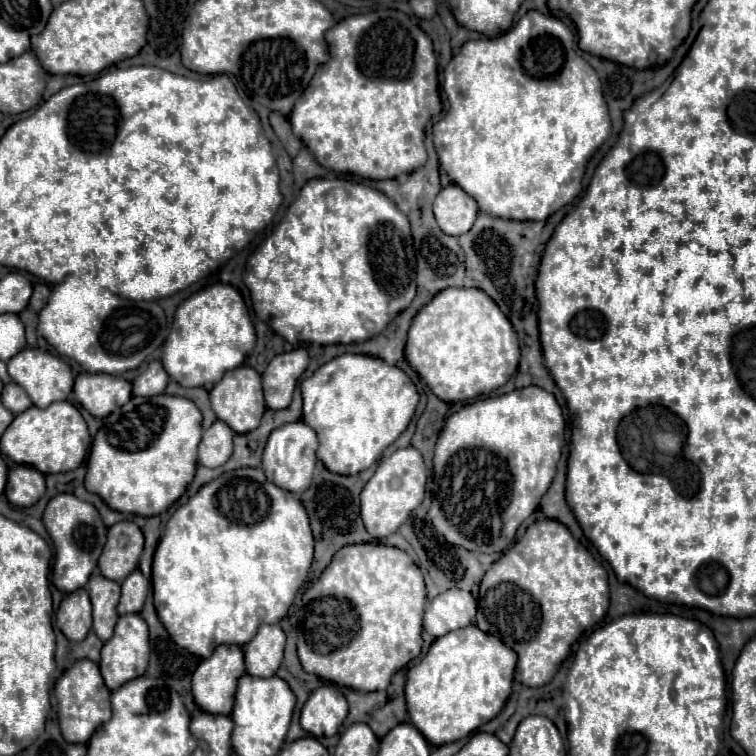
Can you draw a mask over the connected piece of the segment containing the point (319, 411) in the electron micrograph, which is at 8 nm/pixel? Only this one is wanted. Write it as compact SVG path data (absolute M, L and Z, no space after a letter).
M342 354L332 358L306 378L300 384L300 390L304 400L302 420L318 434L318 460L336 474L358 474L370 468L384 448L388 448L406 430L418 406L416 386L398 366L390 366L384 360L366 354Z

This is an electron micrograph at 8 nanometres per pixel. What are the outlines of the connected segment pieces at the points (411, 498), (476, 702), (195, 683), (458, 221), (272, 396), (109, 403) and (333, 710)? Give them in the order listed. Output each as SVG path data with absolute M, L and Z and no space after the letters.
M400 448L392 456L384 458L360 494L360 516L366 530L378 540L394 534L400 524L408 520L410 512L424 500L424 486L426 464L416 448Z
M466 626L436 638L428 654L408 670L406 706L412 724L432 746L466 738L504 708L512 692L516 660L514 650L492 634L478 630L478 626Z
M218 646L214 654L198 664L192 676L192 694L196 704L204 712L212 714L230 714L234 706L234 690L238 684L238 678L244 674L244 662L242 662L242 648L240 646Z
M450 184L434 200L434 216L444 234L458 236L470 230L478 216L478 206L460 186Z
M304 348L278 354L268 364L268 368L262 374L262 390L268 408L282 410L290 404L296 382L304 374L306 366L308 366L308 352Z
M80 374L74 384L76 400L96 418L106 418L130 400L130 382L112 374Z
M320 686L306 700L300 714L300 724L306 732L314 734L316 738L334 736L342 726L346 714L348 702L344 694L330 686Z

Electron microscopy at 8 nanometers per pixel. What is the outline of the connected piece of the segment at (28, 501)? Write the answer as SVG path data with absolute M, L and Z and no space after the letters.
M16 466L8 474L8 484L6 484L6 498L14 506L32 506L44 496L46 484L44 484L44 474L34 470L32 466Z

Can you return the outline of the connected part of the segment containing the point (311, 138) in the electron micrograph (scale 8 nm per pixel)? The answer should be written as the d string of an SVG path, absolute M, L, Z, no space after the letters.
M384 8L344 18L326 32L326 42L330 60L316 70L310 86L294 104L288 116L292 132L322 166L339 174L386 180L420 168L426 162L424 128L444 108L438 90L436 54L428 34L404 12Z

